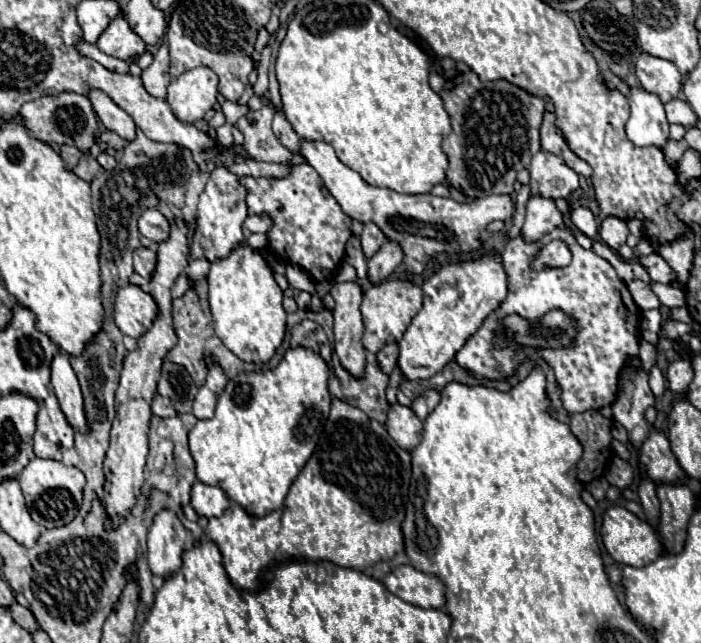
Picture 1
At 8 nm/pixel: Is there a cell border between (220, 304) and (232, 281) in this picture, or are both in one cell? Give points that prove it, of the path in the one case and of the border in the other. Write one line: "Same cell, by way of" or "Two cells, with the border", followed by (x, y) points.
Same cell, by way of (223, 306)

